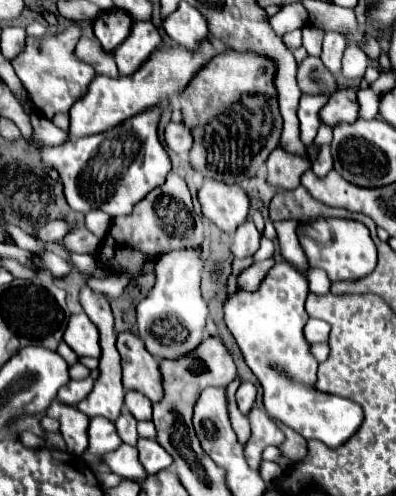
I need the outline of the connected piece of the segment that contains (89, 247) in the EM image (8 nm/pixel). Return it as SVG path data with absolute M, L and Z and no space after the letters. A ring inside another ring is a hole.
M77 227L63 239L67 251L75 253L91 253L97 247L97 237L87 227Z

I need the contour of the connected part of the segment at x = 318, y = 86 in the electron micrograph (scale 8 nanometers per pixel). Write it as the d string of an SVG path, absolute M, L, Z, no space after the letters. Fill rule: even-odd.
M307 57L299 63L297 69L297 83L303 93L335 93L337 83L335 77L325 69L319 57Z

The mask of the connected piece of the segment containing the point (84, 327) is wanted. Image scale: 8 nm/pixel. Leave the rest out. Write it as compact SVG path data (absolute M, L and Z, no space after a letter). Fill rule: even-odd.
M71 315L63 341L79 355L79 357L97 357L101 355L99 347L99 331L95 323L85 315Z

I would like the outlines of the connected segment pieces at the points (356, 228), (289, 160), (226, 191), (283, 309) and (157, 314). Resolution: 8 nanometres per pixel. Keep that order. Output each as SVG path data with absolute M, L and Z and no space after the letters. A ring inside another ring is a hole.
M317 219L307 221L299 229L299 239L309 259L309 267L325 269L331 281L359 279L369 275L377 265L377 249L369 235L369 229L351 219Z
M309 145L307 147L307 159L303 155L291 155L283 151L283 147L277 147L269 159L267 159L267 181L277 185L279 189L295 189L301 183L301 175L311 169L311 163L317 155L319 147Z
M205 179L199 189L203 213L225 233L235 231L249 213L249 197L239 185Z
M279 261L267 271L257 291L237 289L235 293L227 295L223 303L225 323L235 337L245 363L263 387L265 411L288 426L285 433L287 453L283 445L281 451L291 461L303 459L307 453L307 440L317 439L335 449L347 443L347 439L351 439L351 435L355 435L363 423L363 409L355 401L339 395L327 395L315 387L319 363L311 355L309 343L303 335L303 327L309 319L305 311L307 295L309 289L305 275L301 275L291 263ZM269 361L281 371L271 367Z
M187 247L179 251L169 251L157 261L157 283L149 295L137 305L137 325L139 337L143 339L147 351L157 359L177 359L195 351L205 337L207 303L201 297L199 281L203 269L203 257L199 247Z

